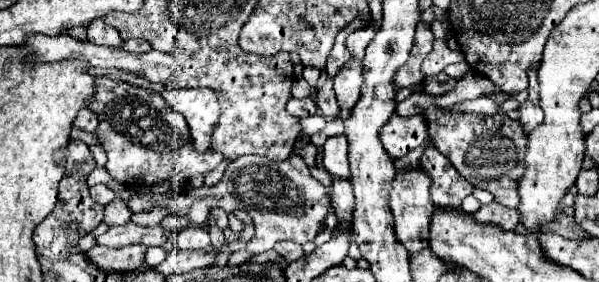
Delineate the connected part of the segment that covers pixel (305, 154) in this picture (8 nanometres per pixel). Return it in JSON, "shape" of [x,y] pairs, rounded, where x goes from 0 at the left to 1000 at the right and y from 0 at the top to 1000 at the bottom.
{"shape":[[[513,507],[509,521],[503,521],[503,528],[492,528],[489,543],[503,550],[503,557],[513,571],[513,585],[516,585],[516,592],[519,592],[519,585],[526,585],[526,564],[529,564],[529,521],[526,521],[526,514]]]}

